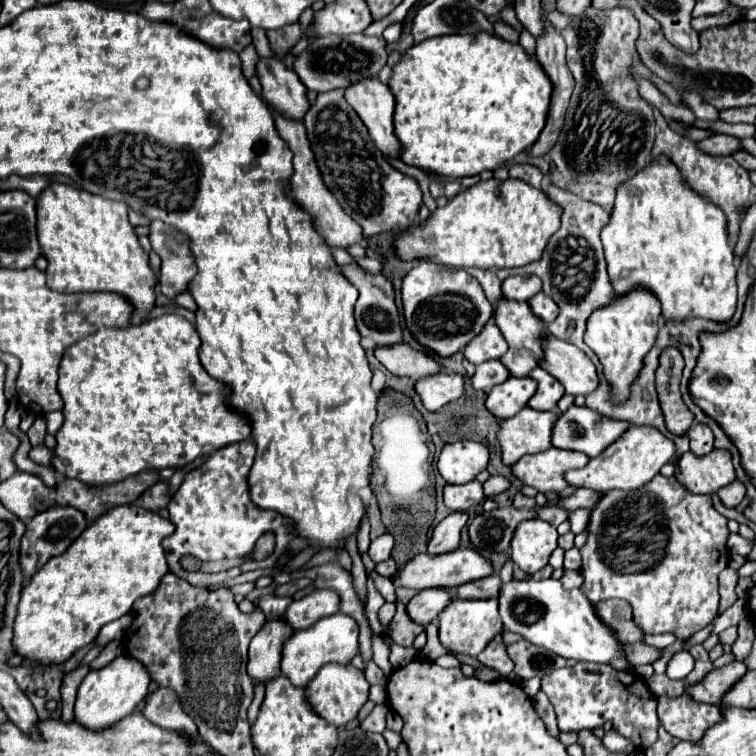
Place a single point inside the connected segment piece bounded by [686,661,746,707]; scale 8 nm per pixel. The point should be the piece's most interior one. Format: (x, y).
(718, 682)

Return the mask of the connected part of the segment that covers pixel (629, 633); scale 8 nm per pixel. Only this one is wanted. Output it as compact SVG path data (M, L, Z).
M606 599L594 607L596 615L600 615L600 619L604 619L604 623L608 623L608 627L612 627L612 631L624 639L624 643L636 643L642 639L642 631L634 625L632 607L628 603L622 599Z

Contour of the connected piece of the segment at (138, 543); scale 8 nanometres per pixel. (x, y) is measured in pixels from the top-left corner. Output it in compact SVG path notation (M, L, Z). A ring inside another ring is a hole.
M134 505L114 507L96 519L84 531L84 535L80 535L80 539L68 547L68 551L52 557L46 567L42 567L22 589L14 619L14 651L30 663L48 667L66 663L78 649L90 645L106 623L126 615L136 599L152 593L158 587L160 579L168 573L162 539L172 535L172 531L174 525L170 519L162 519L158 513Z

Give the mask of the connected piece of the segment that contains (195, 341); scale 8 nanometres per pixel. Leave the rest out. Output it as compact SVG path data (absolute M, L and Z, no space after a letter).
M162 315L158 319L150 319L142 325L130 325L126 329L100 329L72 347L68 347L62 355L62 363L58 369L58 393L62 395L64 401L64 425L56 433L56 447L54 447L54 457L52 457L52 467L56 469L58 475L68 477L68 479L78 479L86 485L106 485L106 483L118 483L130 475L136 475L144 469L168 469L168 467L184 467L186 463L192 463L194 459L202 455L210 455L216 449L222 449L230 443L238 443L244 439L250 439L250 425L248 419L232 413L232 409L226 405L226 389L222 387L220 381L212 379L204 367L198 361L198 349L200 349L200 337L198 331L192 323L188 323L180 315Z

